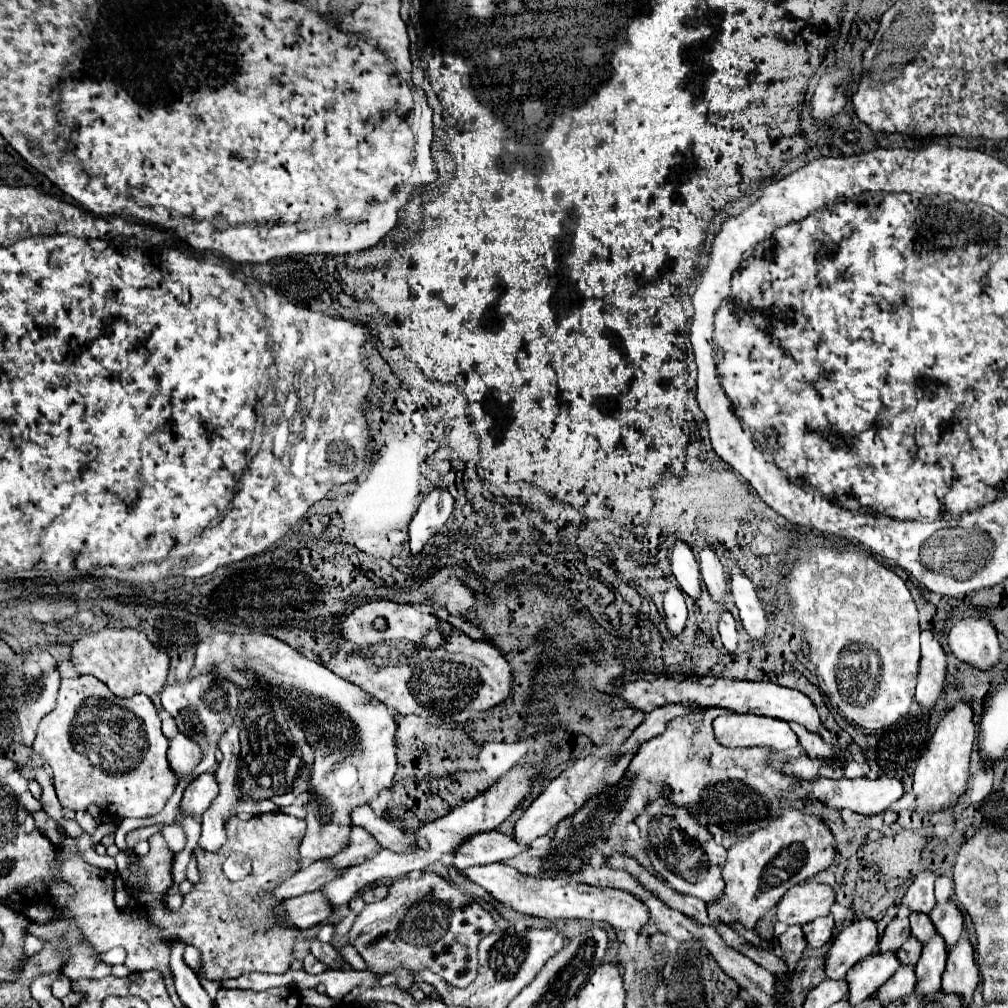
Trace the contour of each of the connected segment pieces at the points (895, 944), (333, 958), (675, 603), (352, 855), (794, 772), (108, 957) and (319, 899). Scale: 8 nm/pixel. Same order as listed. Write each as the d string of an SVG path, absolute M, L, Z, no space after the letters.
M894 918L880 938L880 952L898 952L898 948L902 948L902 944L908 938L910 938L908 918Z
M314 938L310 952L312 952L312 956L314 956L316 960L320 960L322 964L326 964L330 970L338 970L340 954L332 948L332 944L322 944L322 942L318 942L318 940Z
M670 588L664 594L664 622L668 626L668 630L672 632L672 636L682 634L684 624L686 624L686 604L684 604L684 594L678 588Z
M354 826L348 848L332 856L330 860L338 862L340 866L354 866L354 864L360 864L362 860L368 860L378 850L380 850L380 844L376 844L374 836L370 836L362 826Z
M800 756L800 758L788 758L786 762L782 762L782 772L786 772L788 776L798 776L798 778L804 778L804 780L812 780L820 774L820 768L822 766L830 766L822 760L810 760L806 756Z
M116 947L116 949L109 950L99 956L100 961L106 962L106 964L110 964L112 966L123 964L125 959L126 951L121 947Z
M310 892L296 898L286 900L286 916L290 924L296 924L298 928L314 928L330 918L334 908L326 904L326 896L322 892Z

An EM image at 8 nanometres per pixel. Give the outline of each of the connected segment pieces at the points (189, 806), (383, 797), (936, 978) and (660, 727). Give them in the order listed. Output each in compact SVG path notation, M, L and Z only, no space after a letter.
M210 772L200 774L184 790L182 812L190 814L190 816L202 816L202 812L206 812L210 800L214 800L216 794L218 794L218 784L216 784L214 774L210 774Z
M393 788L382 790L382 792L370 803L370 807L376 811L376 815L381 816L389 807L392 794Z
M934 936L922 950L922 956L916 964L916 988L920 996L928 996L940 990L942 972L946 968L946 946L942 936Z
M668 704L668 706L662 706L650 714L646 714L646 718L642 720L642 724L632 732L630 738L626 738L626 742L622 744L620 750L614 750L610 756L618 756L622 752L630 752L632 748L652 740L654 736L662 734L666 730L666 724L676 718L676 716L686 716L688 712L698 712L700 708L698 706L676 706L676 704Z

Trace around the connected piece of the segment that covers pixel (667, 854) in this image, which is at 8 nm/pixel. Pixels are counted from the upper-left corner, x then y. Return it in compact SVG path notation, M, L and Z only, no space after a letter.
M666 790L658 800L646 806L644 814L636 820L636 824L640 828L640 836L646 834L646 838L650 838L648 856L654 870L676 892L696 896L704 902L710 902L722 894L722 868L726 862L726 848L718 846L712 834L704 826L698 826L696 818L690 816L686 808L676 808L674 804L670 804Z

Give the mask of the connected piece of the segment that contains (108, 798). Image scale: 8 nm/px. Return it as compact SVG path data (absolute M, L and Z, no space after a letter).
M80 676L60 682L58 706L42 718L32 748L42 754L46 764L52 768L54 790L60 804L74 812L96 804L104 810L104 814L110 814L116 820L126 816L154 816L162 810L176 786L176 776L166 760L166 738L160 730L160 716L150 698L146 694L118 698L94 676Z

